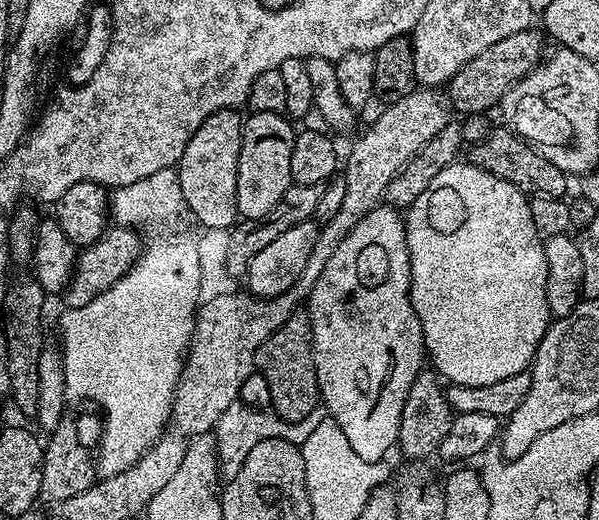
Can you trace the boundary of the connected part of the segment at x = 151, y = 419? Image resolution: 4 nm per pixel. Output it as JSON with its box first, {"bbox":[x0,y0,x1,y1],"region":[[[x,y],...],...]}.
{"bbox":[58,169,201,478],"region":[[[175,169],[159,170],[144,182],[115,187],[110,194],[111,217],[115,225],[128,226],[144,235],[140,259],[126,276],[122,276],[122,280],[106,288],[95,302],[86,304],[86,308],[67,308],[60,318],[58,346],[64,356],[69,399],[85,398],[100,405],[102,429],[98,443],[98,470],[105,478],[126,472],[126,468],[147,452],[168,424],[172,395],[180,383],[180,373],[184,370],[184,359],[196,327],[196,312],[201,301],[200,250],[186,231],[176,229],[180,224],[180,213],[183,215],[185,210],[180,176]]]}

